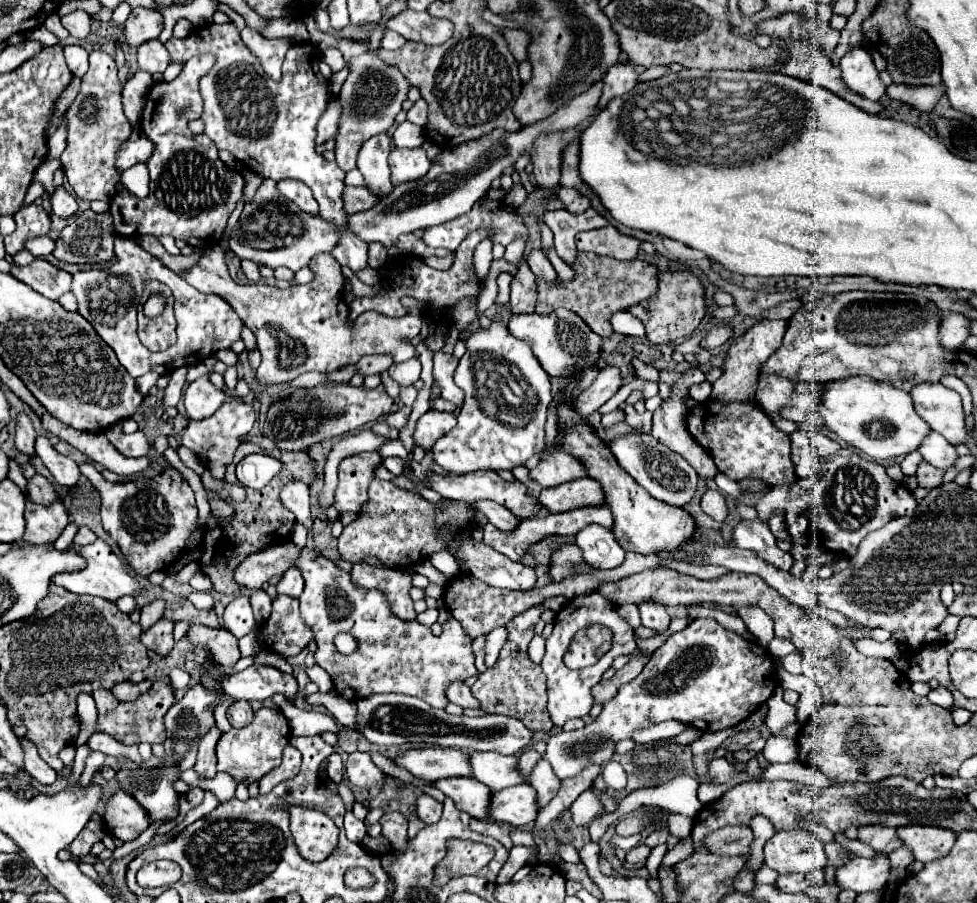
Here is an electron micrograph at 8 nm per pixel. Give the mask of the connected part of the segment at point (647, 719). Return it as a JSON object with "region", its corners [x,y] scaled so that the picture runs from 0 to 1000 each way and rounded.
{"region":[[[710,685],[698,699],[688,701],[682,712],[667,723],[659,743],[639,756],[633,770],[616,781],[616,790],[604,803],[592,810],[571,810],[563,814],[557,836],[538,827],[530,838],[530,854],[542,865],[545,852],[553,841],[559,841],[573,865],[585,863],[602,847],[616,849],[626,843],[633,821],[647,818],[649,810],[684,796],[721,812],[751,805],[776,787],[794,759],[792,732],[784,719],[743,699],[731,685]]]}

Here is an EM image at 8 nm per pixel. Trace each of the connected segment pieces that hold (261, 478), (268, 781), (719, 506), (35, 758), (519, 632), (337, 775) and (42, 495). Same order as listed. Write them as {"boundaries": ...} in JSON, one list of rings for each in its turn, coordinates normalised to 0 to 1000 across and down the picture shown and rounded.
{"boundaries":[[[[258,502],[252,504],[244,517],[242,517],[242,528],[250,539],[258,542],[268,542],[291,517],[289,511],[280,508],[278,504],[272,502]]],[[[295,823],[295,825],[291,827],[291,834],[289,834],[289,845],[287,845],[282,852],[278,852],[274,858],[270,858],[270,860],[266,863],[266,876],[272,878],[272,876],[276,876],[280,869],[285,869],[287,865],[297,863],[299,858],[303,858],[303,856],[307,854],[307,845],[309,845],[309,836],[303,832],[301,825]]],[[[725,542],[721,548],[719,548],[719,555],[716,555],[718,563],[731,575],[735,575],[737,579],[743,575],[745,570],[745,561],[743,561],[743,555],[737,544],[729,544]]],[[[20,818],[20,821],[25,823],[25,829],[27,829],[27,856],[31,856],[43,869],[53,869],[59,863],[59,856],[45,841],[41,841],[39,829],[31,821],[27,818]]],[[[542,672],[536,677],[536,681],[528,681],[524,690],[520,690],[520,712],[516,721],[512,723],[512,730],[506,739],[497,741],[493,748],[489,748],[489,754],[483,759],[485,772],[491,776],[493,785],[497,790],[512,790],[520,794],[532,796],[542,810],[563,810],[567,801],[563,798],[563,792],[559,787],[559,750],[553,741],[553,736],[547,736],[540,730],[540,712],[547,705],[547,692],[553,685],[555,672]]],[[[340,834],[336,838],[336,852],[334,852],[334,858],[338,865],[342,867],[348,867],[350,860],[352,860],[352,849],[350,849],[350,843],[348,843],[348,836],[346,834]]],[[[39,524],[33,530],[29,530],[27,550],[31,555],[37,555],[37,557],[53,557],[59,553],[53,535],[45,526],[39,526]]]]}

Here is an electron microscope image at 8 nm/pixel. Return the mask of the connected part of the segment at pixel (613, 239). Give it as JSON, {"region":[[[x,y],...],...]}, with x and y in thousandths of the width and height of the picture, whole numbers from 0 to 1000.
{"region":[[[622,249],[616,254],[592,258],[590,260],[590,274],[592,274],[592,278],[606,278],[612,282],[641,289],[641,287],[651,285],[655,267],[649,262],[641,262],[631,251]]]}

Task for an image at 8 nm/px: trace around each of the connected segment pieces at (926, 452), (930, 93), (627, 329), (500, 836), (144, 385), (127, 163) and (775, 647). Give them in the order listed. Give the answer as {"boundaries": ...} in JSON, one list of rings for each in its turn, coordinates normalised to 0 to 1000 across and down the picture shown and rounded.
{"boundaries":[[[[952,477],[952,480],[946,484],[944,493],[940,495],[940,502],[942,502],[952,515],[956,515],[956,517],[960,517],[960,519],[970,519],[972,515],[976,515],[979,506],[981,506],[981,502],[976,499],[976,495],[974,495],[962,480],[958,480],[958,477]]],[[[911,94],[907,96],[907,105],[911,110],[919,110],[923,114],[929,114],[933,118],[938,118],[940,123],[954,123],[958,112],[964,107],[966,96],[958,94],[958,96],[925,96],[925,94]]],[[[633,344],[624,355],[626,355],[628,367],[635,371],[659,373],[659,360],[645,344]]],[[[483,907],[483,918],[510,929],[518,940],[524,940],[524,931],[520,927],[520,916],[518,914],[514,914],[514,911],[497,911],[493,907]]],[[[149,413],[149,415],[145,415],[145,417],[139,420],[139,429],[145,435],[145,440],[151,440],[154,437],[154,431],[160,426],[162,420],[164,420],[162,413]]],[[[135,145],[135,154],[127,158],[127,167],[123,167],[123,189],[133,187],[139,181],[149,181],[158,169],[158,158],[145,147],[145,145]]],[[[792,705],[792,708],[788,710],[788,714],[786,714],[786,721],[788,721],[790,725],[805,728],[805,725],[809,725],[809,723],[815,723],[817,719],[813,717],[813,712],[811,712],[809,708],[802,708],[802,705]]]]}

